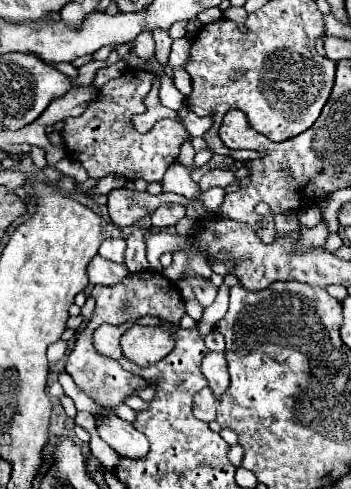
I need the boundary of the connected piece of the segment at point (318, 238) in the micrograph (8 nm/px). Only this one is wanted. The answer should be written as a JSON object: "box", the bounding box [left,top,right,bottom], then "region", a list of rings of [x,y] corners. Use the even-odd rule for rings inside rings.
{"box":[295,222,327,252],"region":[[[321,222],[321,224],[315,226],[313,230],[303,230],[301,240],[295,242],[295,248],[299,248],[299,252],[305,252],[307,248],[323,246],[325,240],[327,240],[327,224]]]}

